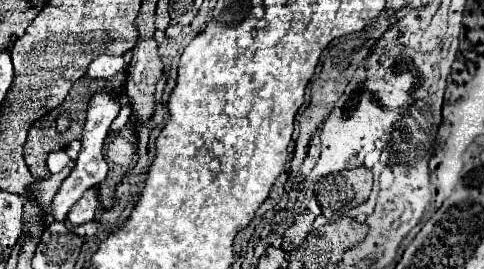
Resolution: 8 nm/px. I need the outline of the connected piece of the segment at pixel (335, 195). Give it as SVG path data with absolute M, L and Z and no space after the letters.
M356 167L322 177L322 187L316 191L316 201L322 207L322 215L336 221L350 209L366 201L372 189L372 171Z

